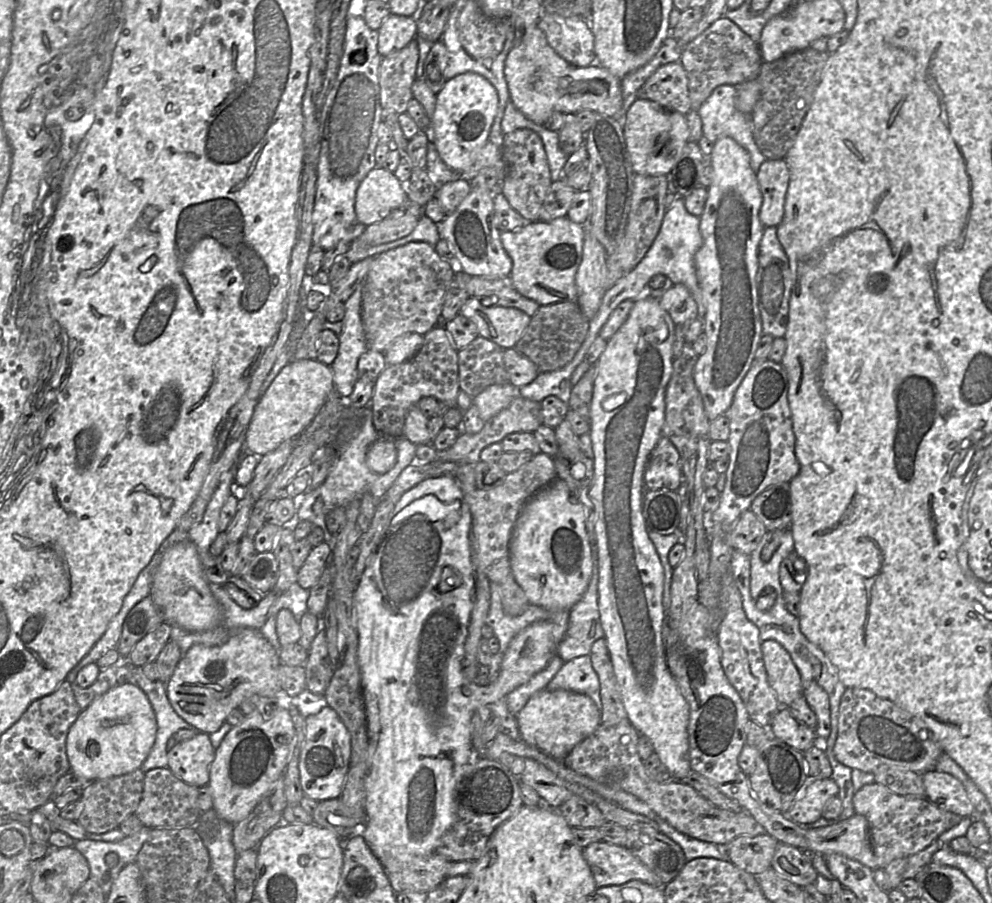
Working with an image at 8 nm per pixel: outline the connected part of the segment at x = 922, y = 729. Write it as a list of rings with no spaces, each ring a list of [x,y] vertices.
[[[849,687],[841,697],[838,736],[833,753],[840,763],[864,772],[872,772],[878,766],[886,765],[924,774],[929,770],[935,770],[935,764],[943,753],[943,749],[935,741],[925,722],[918,716],[900,708],[894,702],[878,696],[869,689]]]

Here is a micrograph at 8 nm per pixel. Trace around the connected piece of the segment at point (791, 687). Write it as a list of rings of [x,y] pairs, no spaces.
[[[775,640],[761,643],[768,683],[781,706],[788,707],[803,694],[800,673],[788,651]]]

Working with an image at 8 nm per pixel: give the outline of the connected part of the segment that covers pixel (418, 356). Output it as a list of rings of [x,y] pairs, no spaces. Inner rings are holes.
[[[441,324],[433,327],[423,337],[422,347],[411,359],[400,364],[386,365],[374,381],[369,404],[372,421],[374,428],[385,436],[402,436],[408,411],[423,397],[434,397],[449,408],[457,407],[457,394],[460,390],[457,350]]]

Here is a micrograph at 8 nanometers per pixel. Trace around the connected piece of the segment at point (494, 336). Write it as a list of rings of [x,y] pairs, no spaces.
[[[469,297],[459,313],[476,325],[480,337],[494,342],[503,350],[515,347],[531,320],[517,308],[484,306],[475,297]]]

